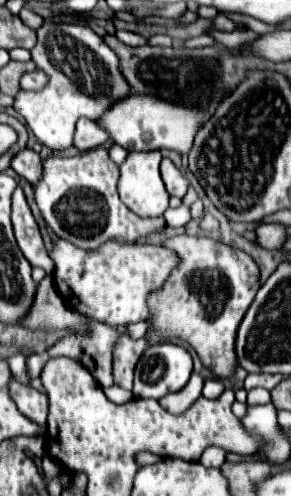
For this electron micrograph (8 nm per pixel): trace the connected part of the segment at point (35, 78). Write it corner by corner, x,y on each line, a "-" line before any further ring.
32,71
32,73
26,73
20,81
20,87
22,89
40,89
44,83
46,83
46,75
40,73
40,71

